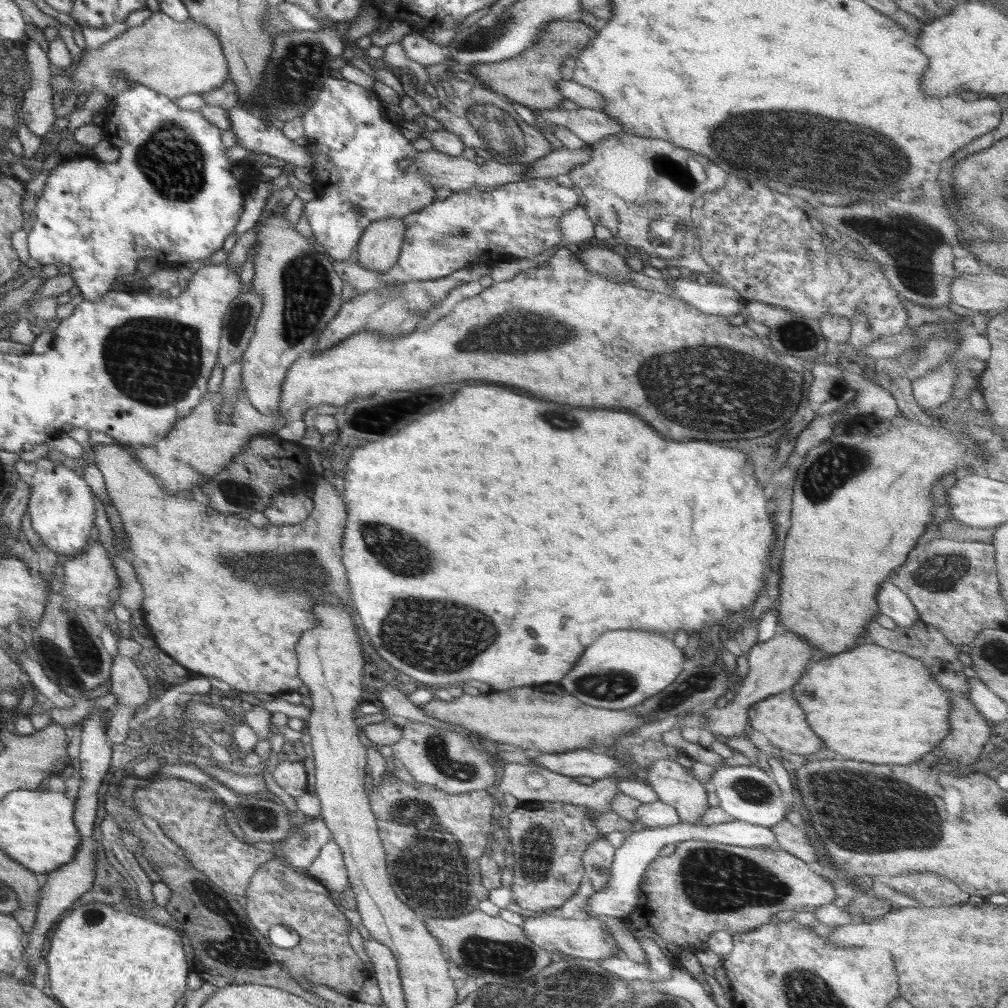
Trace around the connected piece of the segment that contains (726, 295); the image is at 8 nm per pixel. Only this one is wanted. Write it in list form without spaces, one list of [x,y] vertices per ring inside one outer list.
[[[692,278],[671,279],[671,287],[678,298],[706,314],[728,316],[738,312],[738,298],[741,296],[726,283]]]

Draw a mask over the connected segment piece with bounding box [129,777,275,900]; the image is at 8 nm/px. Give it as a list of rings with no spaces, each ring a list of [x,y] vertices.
[[[156,777],[149,784],[140,785],[134,791],[132,800],[129,803],[139,814],[151,816],[158,822],[158,826],[160,826],[164,834],[183,849],[188,863],[194,869],[208,877],[212,883],[216,884],[218,889],[228,892],[240,900],[244,899],[246,890],[250,886],[250,880],[258,871],[259,866],[275,859],[274,849],[246,844],[235,837],[230,827],[224,822],[224,810],[218,804],[218,800],[211,793],[203,791],[199,784],[179,778],[174,780],[174,777]]]

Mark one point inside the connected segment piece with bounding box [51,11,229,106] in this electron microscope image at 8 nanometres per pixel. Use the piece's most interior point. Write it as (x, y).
(176, 58)

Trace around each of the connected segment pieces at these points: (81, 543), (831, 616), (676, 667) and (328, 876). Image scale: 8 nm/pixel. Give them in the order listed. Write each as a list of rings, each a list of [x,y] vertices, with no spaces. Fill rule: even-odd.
[[[46,457],[36,462],[20,460],[14,468],[17,478],[30,487],[27,513],[34,532],[42,539],[44,546],[61,558],[62,555],[66,557],[84,551],[90,530],[94,528],[94,496],[86,480],[74,470]]]
[[[898,414],[894,419],[882,419],[880,417],[861,417],[857,418],[842,434],[833,434],[827,438],[823,444],[818,445],[808,452],[804,463],[797,468],[797,474],[792,485],[793,503],[791,506],[791,526],[785,535],[783,554],[781,560],[781,570],[779,582],[779,600],[777,611],[779,621],[782,620],[786,631],[793,632],[796,636],[800,635],[811,647],[815,648],[815,658],[813,661],[824,660],[830,656],[836,656],[838,652],[844,652],[854,648],[859,644],[861,636],[864,637],[866,626],[871,620],[876,620],[879,608],[875,596],[882,582],[894,572],[895,569],[904,564],[908,553],[918,544],[919,536],[926,529],[932,515],[932,501],[930,501],[930,490],[934,483],[941,476],[954,473],[955,476],[971,474],[975,464],[986,462],[985,445],[981,445],[972,436],[961,435],[958,428],[940,421],[935,426],[924,426],[918,422],[911,422],[903,414]],[[974,456],[975,460],[965,463],[965,458]]]
[[[614,630],[606,632],[586,648],[584,656],[580,656],[578,664],[574,664],[574,668],[560,680],[560,685],[568,694],[578,698],[576,703],[621,711],[670,686],[679,678],[685,660],[685,652],[666,636],[642,630]]]
[[[333,839],[322,847],[309,872],[312,876],[318,876],[318,880],[326,880],[322,886],[326,886],[332,894],[342,894],[350,886],[341,848]]]

